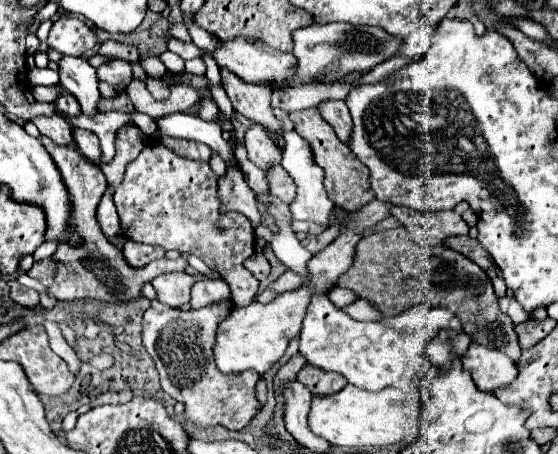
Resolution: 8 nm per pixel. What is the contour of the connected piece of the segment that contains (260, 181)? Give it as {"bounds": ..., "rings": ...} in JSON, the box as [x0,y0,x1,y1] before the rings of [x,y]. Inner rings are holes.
{"bounds":[235,146,269,194],"rings":[[[237,146],[235,148],[235,156],[237,156],[237,164],[239,164],[239,168],[241,168],[247,184],[251,186],[251,190],[255,194],[269,192],[269,188],[267,188],[267,174],[263,170],[259,170],[253,162],[249,162],[247,152],[245,152],[245,146]]]}

